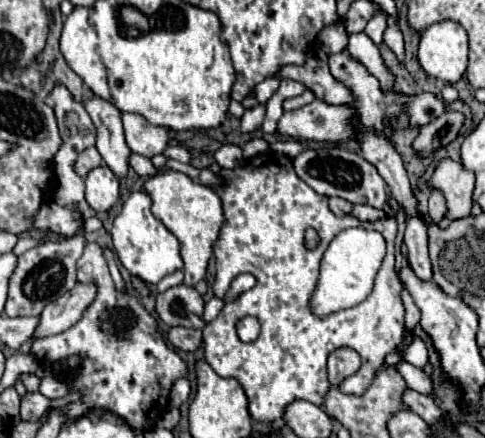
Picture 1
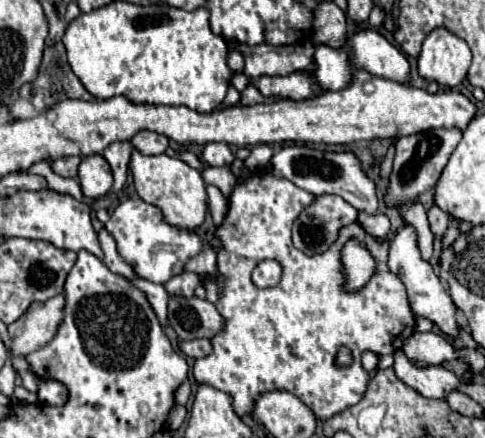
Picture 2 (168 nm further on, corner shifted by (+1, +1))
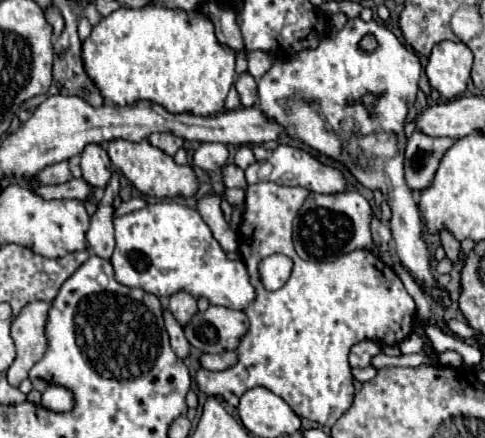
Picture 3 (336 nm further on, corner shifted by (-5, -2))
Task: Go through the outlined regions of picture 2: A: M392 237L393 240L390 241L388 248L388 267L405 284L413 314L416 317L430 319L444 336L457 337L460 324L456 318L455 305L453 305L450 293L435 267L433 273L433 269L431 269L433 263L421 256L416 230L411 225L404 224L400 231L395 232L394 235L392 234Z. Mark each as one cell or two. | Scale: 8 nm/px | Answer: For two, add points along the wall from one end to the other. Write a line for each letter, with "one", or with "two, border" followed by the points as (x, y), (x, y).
A: one

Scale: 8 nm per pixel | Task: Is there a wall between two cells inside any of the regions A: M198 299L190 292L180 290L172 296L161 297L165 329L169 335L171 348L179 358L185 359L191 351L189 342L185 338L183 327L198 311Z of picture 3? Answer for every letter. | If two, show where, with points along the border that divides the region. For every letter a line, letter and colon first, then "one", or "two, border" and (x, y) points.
A: two, border (168, 297), (168, 308), (182, 327)

